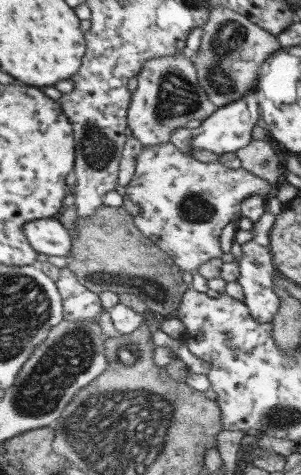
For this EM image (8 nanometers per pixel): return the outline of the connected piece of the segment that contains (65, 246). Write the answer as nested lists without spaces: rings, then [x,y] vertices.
[[[57,217],[27,222],[25,231],[30,244],[40,254],[56,257],[70,255],[73,247],[72,237]]]

